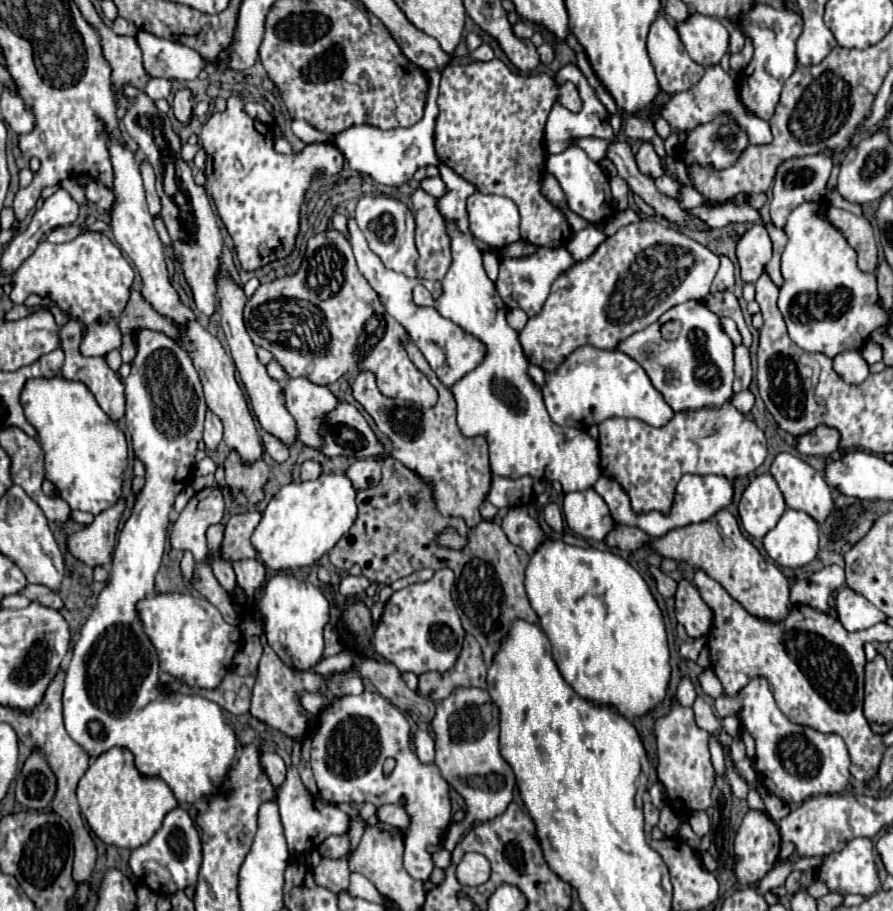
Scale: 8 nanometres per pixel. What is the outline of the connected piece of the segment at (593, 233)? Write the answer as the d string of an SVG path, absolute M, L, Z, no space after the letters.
M586 227L578 233L574 233L572 241L568 243L568 251L572 253L574 261L582 261L582 259L590 257L604 239L606 239L604 231L600 231L596 227Z

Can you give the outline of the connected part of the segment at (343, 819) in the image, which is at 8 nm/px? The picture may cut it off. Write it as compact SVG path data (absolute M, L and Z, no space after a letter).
M294 765L288 767L286 781L278 789L276 801L278 801L278 807L280 807L280 817L282 817L282 825L284 825L290 855L314 851L314 849L318 849L322 845L322 841L326 837L340 835L340 833L348 831L350 817L346 813L342 813L338 807L334 807L334 805L322 805L320 801L316 801L310 795L310 791L306 791L306 787L304 787L304 783L302 783L302 779L300 779Z

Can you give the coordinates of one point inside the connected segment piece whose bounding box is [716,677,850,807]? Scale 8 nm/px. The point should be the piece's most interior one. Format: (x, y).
(794, 762)

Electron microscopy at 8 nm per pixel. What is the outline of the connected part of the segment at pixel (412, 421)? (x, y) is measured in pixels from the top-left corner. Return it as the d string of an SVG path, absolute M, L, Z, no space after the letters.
M372 371L358 373L358 377L352 383L354 399L374 419L378 431L382 431L394 443L396 459L402 461L408 469L416 471L424 481L434 481L434 495L436 495L436 505L438 505L440 513L446 517L462 517L468 527L476 527L478 521L482 519L478 513L478 507L486 499L486 493L490 489L490 477L492 477L490 465L488 465L488 443L484 437L464 437L462 435L462 431L456 425L456 401L452 397L452 393L442 385L438 385L438 389L440 389L440 393L438 393L436 407L422 409L420 405L416 405L412 401L402 401L402 405L400 405L398 399L384 397L378 391Z

